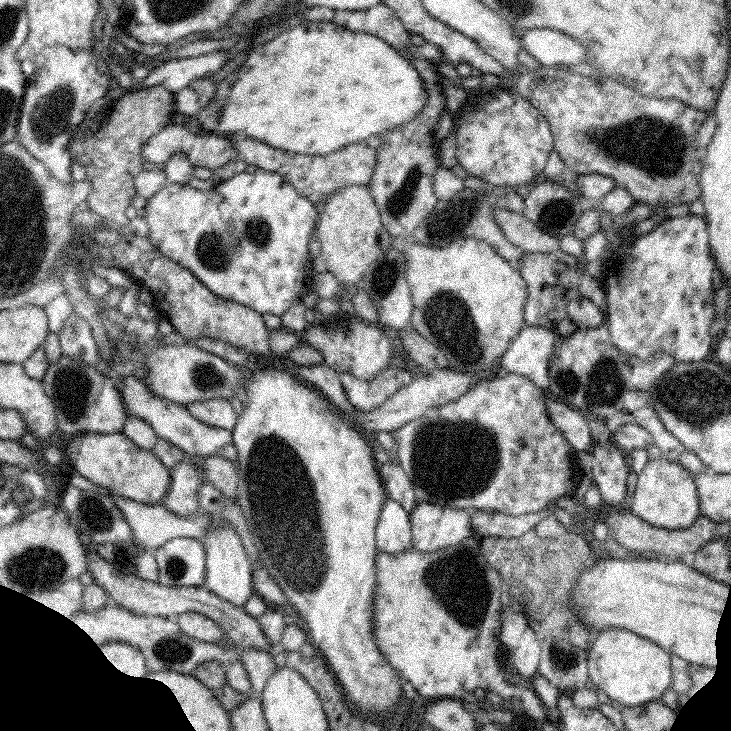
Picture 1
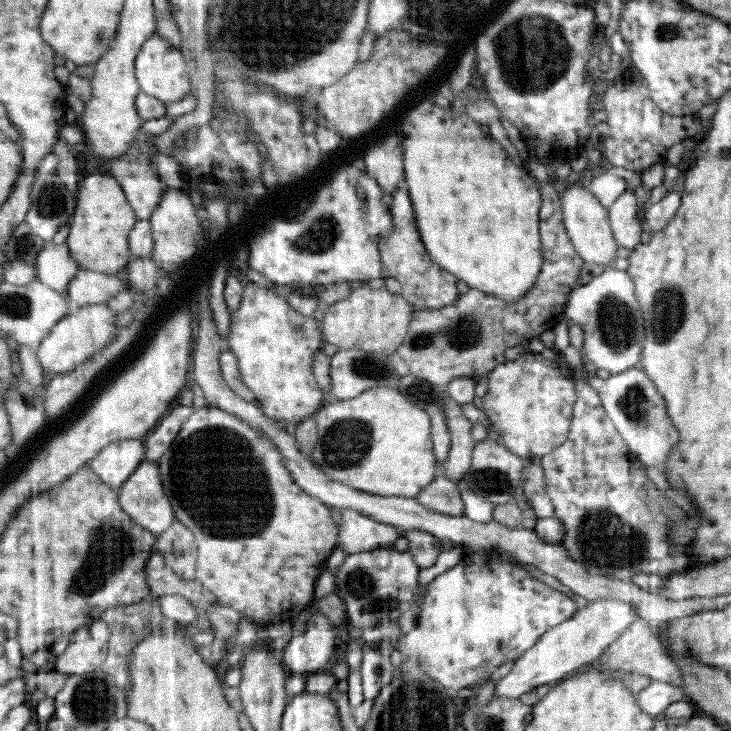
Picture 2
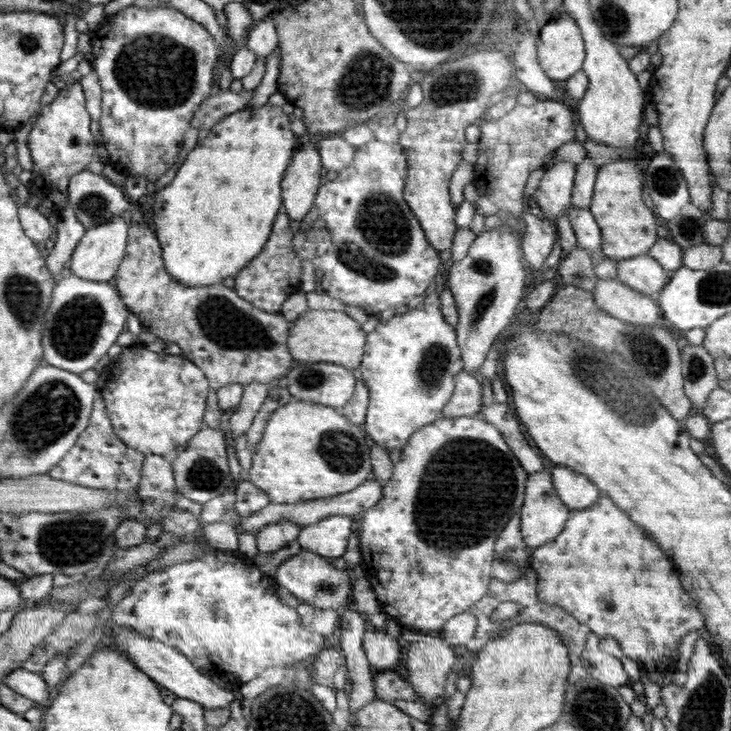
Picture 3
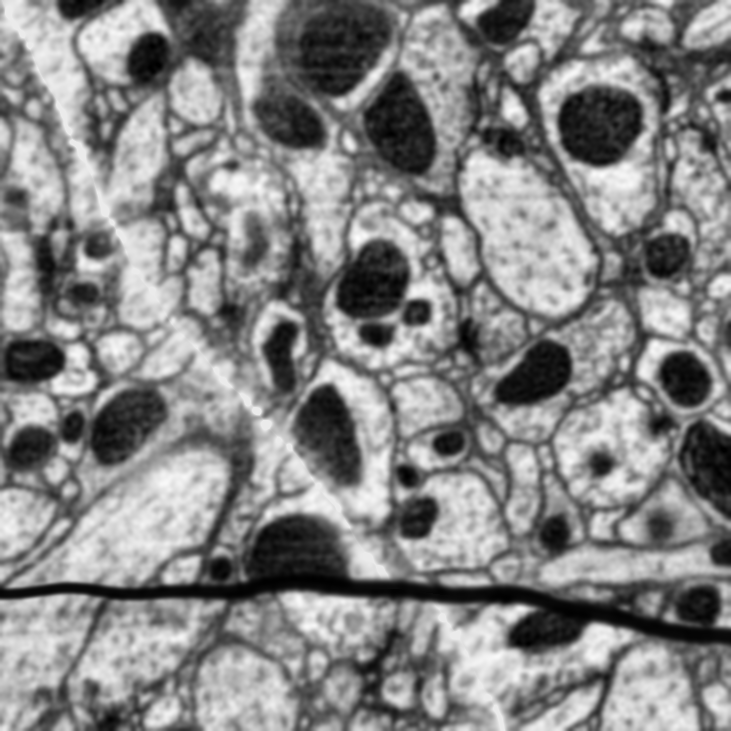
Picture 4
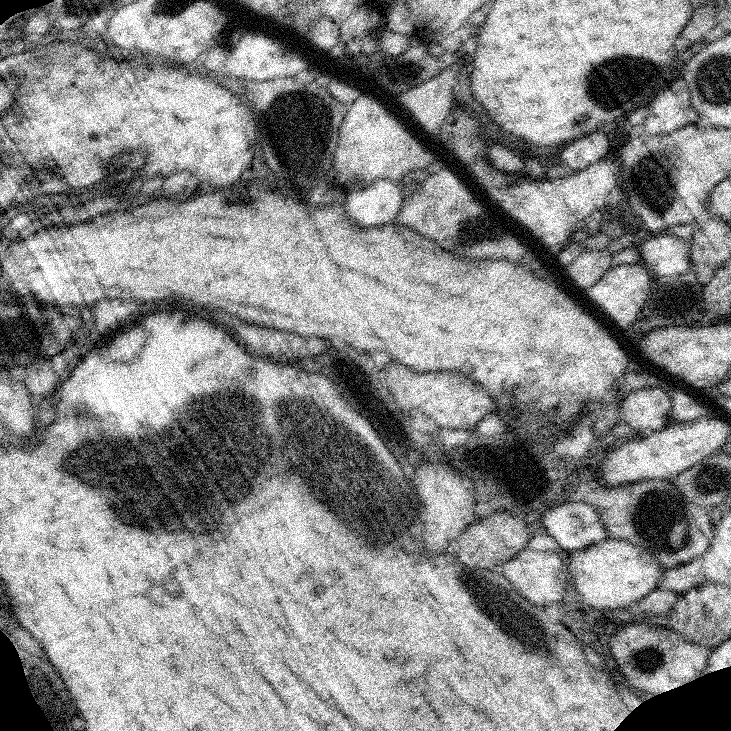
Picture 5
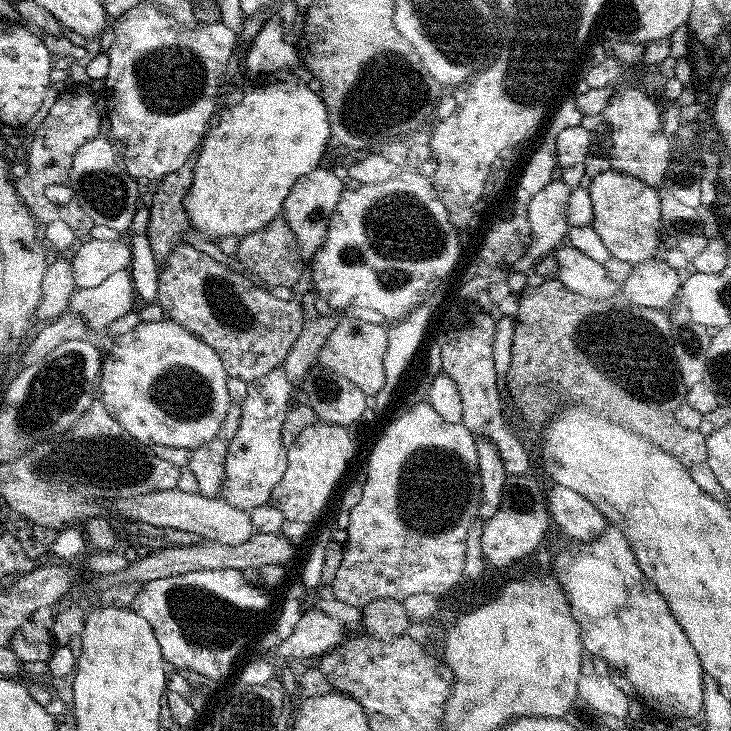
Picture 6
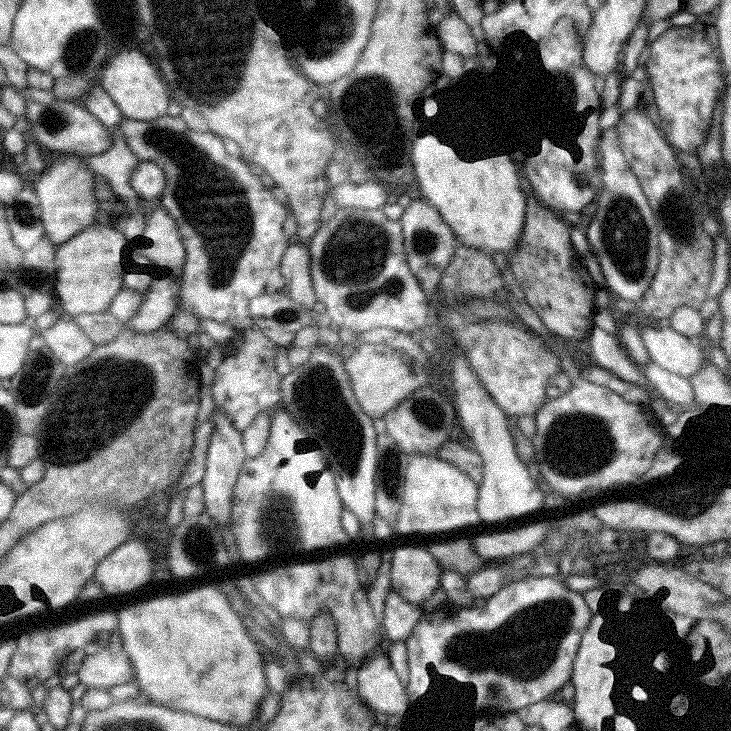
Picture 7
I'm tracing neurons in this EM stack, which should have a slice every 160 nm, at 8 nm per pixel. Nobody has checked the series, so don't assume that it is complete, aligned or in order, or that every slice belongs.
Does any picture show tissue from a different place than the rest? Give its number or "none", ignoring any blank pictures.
5

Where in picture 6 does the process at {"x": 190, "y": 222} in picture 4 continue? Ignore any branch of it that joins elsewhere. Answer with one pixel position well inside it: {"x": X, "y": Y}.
{"x": 571, "y": 143}

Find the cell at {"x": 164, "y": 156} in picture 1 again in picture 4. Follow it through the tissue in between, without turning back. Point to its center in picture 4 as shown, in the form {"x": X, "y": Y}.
{"x": 459, "y": 242}

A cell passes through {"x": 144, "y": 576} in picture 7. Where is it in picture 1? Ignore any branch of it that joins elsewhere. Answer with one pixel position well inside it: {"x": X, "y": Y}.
{"x": 394, "y": 531}

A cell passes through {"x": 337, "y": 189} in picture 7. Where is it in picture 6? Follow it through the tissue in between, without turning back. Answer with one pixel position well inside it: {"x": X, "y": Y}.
{"x": 376, "y": 170}

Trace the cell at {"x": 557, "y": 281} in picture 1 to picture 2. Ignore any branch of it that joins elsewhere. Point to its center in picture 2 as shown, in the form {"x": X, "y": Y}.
{"x": 442, "y": 496}

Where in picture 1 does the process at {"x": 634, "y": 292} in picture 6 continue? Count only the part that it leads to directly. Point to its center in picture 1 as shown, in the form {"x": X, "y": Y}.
{"x": 185, "y": 485}

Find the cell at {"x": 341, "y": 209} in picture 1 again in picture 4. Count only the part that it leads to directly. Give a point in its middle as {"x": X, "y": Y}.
{"x": 424, "y": 402}

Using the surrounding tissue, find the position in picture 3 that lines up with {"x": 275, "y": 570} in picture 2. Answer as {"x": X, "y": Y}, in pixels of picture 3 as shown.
{"x": 416, "y": 576}

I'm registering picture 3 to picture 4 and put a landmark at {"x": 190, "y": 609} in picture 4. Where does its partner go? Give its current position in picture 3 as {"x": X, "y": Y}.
{"x": 577, "y": 572}

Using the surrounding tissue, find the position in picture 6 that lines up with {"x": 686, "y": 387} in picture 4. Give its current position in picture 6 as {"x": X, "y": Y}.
{"x": 92, "y": 321}

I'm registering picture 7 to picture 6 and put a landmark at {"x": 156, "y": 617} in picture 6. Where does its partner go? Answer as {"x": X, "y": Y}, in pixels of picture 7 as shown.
{"x": 579, "y": 634}

